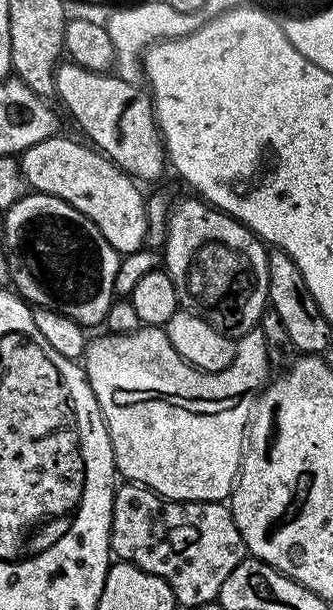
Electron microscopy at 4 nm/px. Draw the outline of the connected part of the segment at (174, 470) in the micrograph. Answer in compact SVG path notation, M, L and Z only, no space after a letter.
M140 327L135 333L107 332L106 337L98 337L89 342L84 354L84 366L88 383L96 395L96 403L100 403L100 411L104 423L108 427L108 435L114 452L114 468L119 474L123 473L126 481L134 481L138 485L147 485L154 493L168 501L220 501L225 502L234 483L238 480L238 468L242 465L242 451L246 443L246 430L250 424L250 414L254 411L256 394L263 388L262 372L268 369L266 360L266 342L261 336L247 335L237 342L234 361L224 371L219 373L206 373L203 369L196 369L188 364L182 356L175 351L168 339L165 328Z

